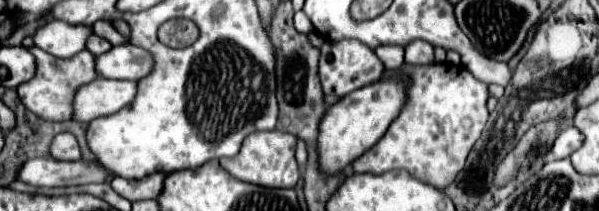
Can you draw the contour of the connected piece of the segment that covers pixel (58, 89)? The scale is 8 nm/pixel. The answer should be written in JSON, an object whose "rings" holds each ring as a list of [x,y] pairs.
{"rings":[[[36,46],[30,48],[32,56],[36,58],[36,74],[18,86],[18,96],[22,100],[22,104],[42,116],[44,120],[54,120],[54,122],[60,122],[60,120],[70,120],[72,118],[72,98],[74,98],[74,92],[78,90],[80,84],[88,84],[92,82],[94,78],[98,78],[96,74],[96,68],[94,68],[94,56],[84,50],[76,56],[72,56],[70,60],[62,60],[62,58],[56,58]]]}

